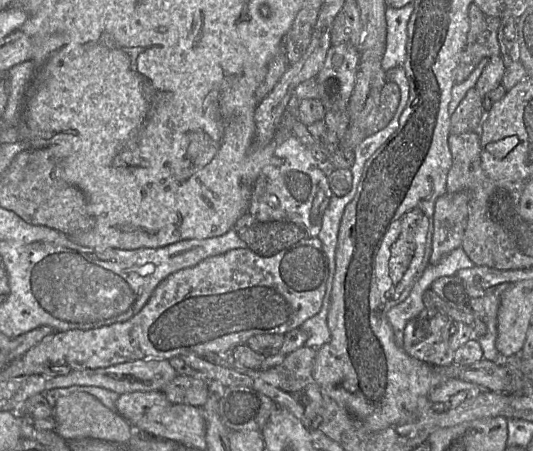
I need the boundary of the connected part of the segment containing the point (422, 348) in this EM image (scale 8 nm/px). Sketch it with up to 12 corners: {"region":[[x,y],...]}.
{"region":[[426,307],[406,324],[403,350],[433,366],[451,365],[453,320]]}

